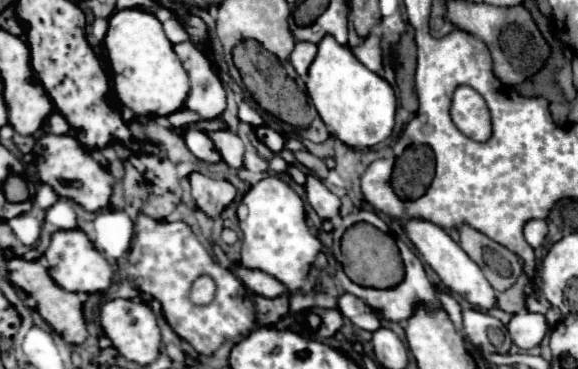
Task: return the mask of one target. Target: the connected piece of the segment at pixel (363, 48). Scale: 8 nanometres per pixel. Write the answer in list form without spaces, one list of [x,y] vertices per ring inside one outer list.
[[[367,35],[357,47],[351,47],[353,55],[371,71],[381,69],[381,47],[377,35]]]

